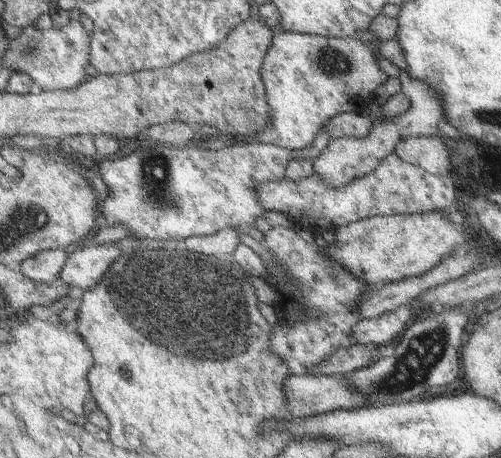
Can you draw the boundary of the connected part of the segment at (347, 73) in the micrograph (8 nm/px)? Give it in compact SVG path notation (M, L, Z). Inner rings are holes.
M293 31L277 32L276 37L271 38L271 44L268 46L269 50L265 54L264 60L262 61L261 68L261 78L265 86L265 92L267 95L267 102L269 104L270 112L268 113L268 119L270 124L266 127L265 131L258 133L254 139L261 143L268 143L271 145L277 145L278 147L286 148L287 150L301 150L301 148L307 148L311 142L313 142L313 137L323 122L331 120L331 116L335 116L337 112L352 112L352 113L363 113L367 112L367 104L369 98L373 96L375 88L385 80L385 74L375 66L375 58L371 56L371 52L367 48L367 44L361 44L357 40L353 40L353 37L336 39L335 37L322 37L317 35L308 35L305 33L294 33Z

